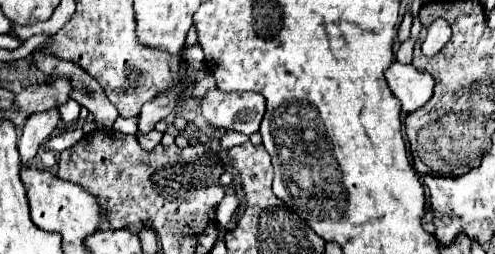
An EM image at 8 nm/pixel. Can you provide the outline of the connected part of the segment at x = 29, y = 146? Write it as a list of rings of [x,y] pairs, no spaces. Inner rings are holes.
[[[49,109],[49,111],[43,111],[43,113],[33,113],[27,119],[27,123],[23,127],[23,133],[21,133],[19,141],[17,141],[23,167],[29,167],[33,163],[39,147],[57,129],[59,121],[61,121],[61,117],[59,117],[57,109]]]

